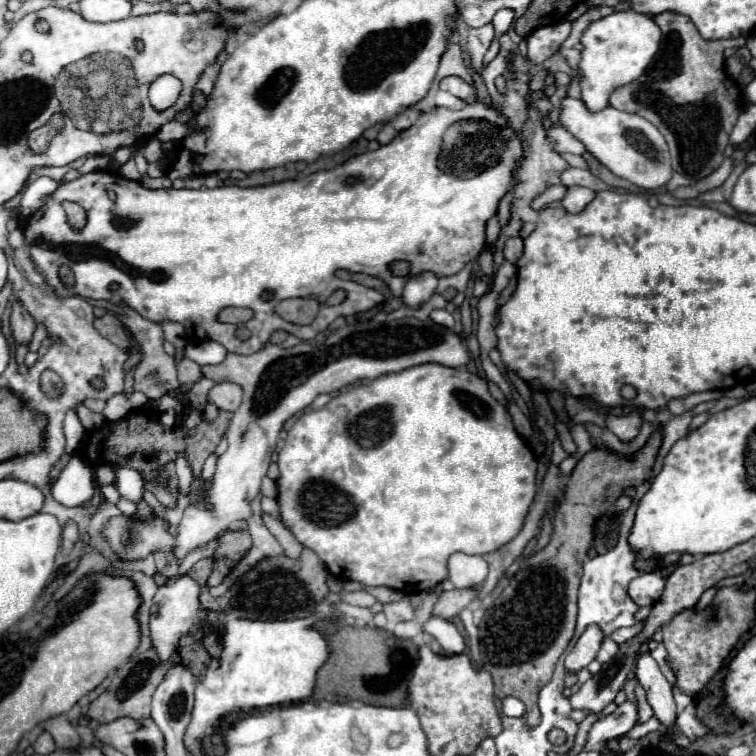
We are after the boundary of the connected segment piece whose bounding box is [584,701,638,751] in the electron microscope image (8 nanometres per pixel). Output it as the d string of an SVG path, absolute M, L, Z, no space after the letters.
M624 701L622 705L616 707L614 713L598 719L590 733L588 733L588 741L586 747L588 751L592 749L602 749L608 745L608 741L622 737L624 733L628 733L638 721L638 707L632 701Z

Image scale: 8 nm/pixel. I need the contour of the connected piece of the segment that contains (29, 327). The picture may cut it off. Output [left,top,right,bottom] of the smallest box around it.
[12,301,36,343]

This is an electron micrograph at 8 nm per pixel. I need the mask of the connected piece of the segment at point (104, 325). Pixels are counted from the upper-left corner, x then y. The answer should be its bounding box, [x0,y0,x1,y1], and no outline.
[94,313,130,351]

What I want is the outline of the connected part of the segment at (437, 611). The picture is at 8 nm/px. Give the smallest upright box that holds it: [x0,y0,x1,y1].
[434,589,478,621]

